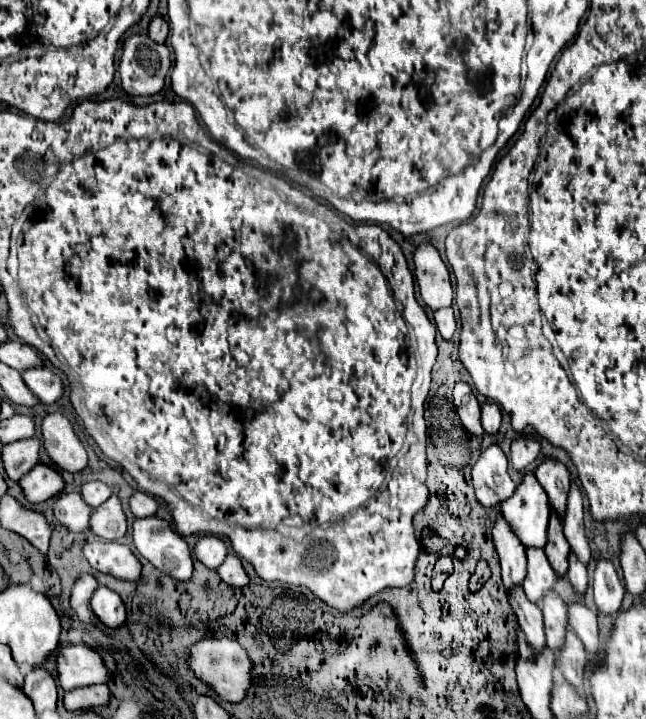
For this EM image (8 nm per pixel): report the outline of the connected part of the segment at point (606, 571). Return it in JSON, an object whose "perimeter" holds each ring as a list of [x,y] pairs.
{"perimeter":[[[605,558],[597,560],[593,572],[593,590],[595,590],[595,604],[603,614],[617,614],[621,608],[621,600],[625,588],[613,568],[613,564]]]}

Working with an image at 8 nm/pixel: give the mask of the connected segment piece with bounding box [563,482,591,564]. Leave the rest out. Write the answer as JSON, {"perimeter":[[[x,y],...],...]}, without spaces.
{"perimeter":[[[571,482],[569,494],[567,494],[567,510],[563,514],[565,524],[565,538],[571,544],[571,550],[577,554],[577,558],[585,560],[585,564],[591,558],[591,550],[585,538],[585,526],[583,526],[583,496],[575,482]]]}

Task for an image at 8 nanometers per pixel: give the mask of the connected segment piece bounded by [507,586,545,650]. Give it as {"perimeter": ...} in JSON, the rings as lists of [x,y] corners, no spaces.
{"perimeter":[[[513,586],[507,592],[507,600],[517,616],[519,628],[525,632],[529,644],[533,644],[533,648],[541,650],[545,646],[545,632],[543,632],[543,620],[541,620],[541,610],[537,604],[533,604],[521,586]]]}

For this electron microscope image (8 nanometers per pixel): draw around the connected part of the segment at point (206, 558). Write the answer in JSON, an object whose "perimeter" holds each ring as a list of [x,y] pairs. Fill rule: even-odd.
{"perimeter":[[[201,536],[193,548],[193,554],[207,568],[217,568],[221,566],[221,560],[227,556],[227,548],[223,540],[219,540],[217,536]]]}

